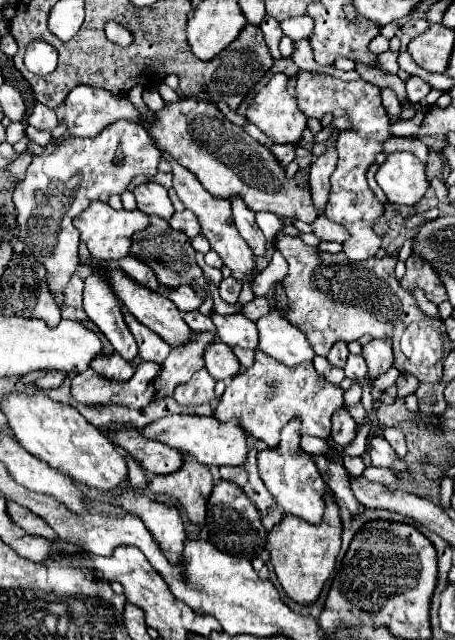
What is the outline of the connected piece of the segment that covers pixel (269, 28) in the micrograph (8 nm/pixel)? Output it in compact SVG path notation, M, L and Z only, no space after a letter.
M265 16L265 18L261 20L259 28L261 28L263 36L265 36L265 42L267 42L267 46L269 46L271 56L273 56L275 60L277 60L277 58L283 58L281 52L279 52L279 40L281 40L281 36L283 36L279 22L275 22L271 16Z

